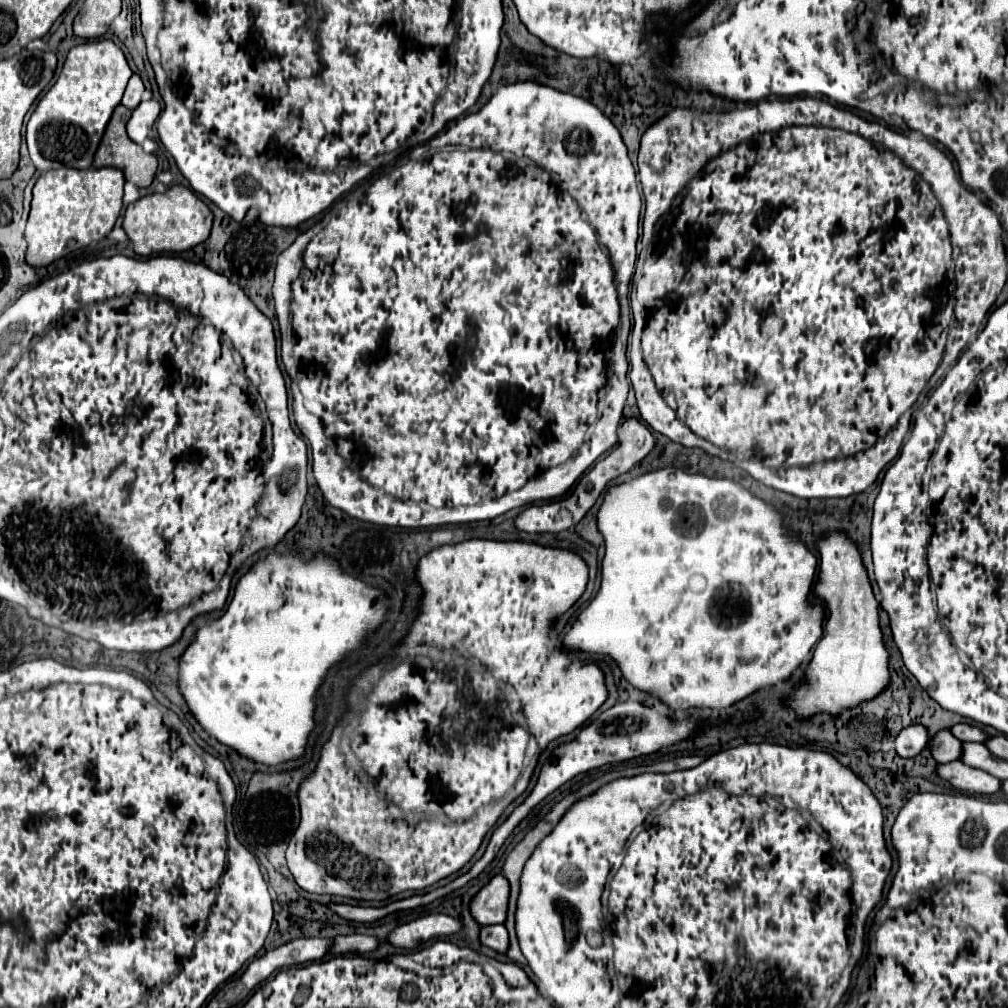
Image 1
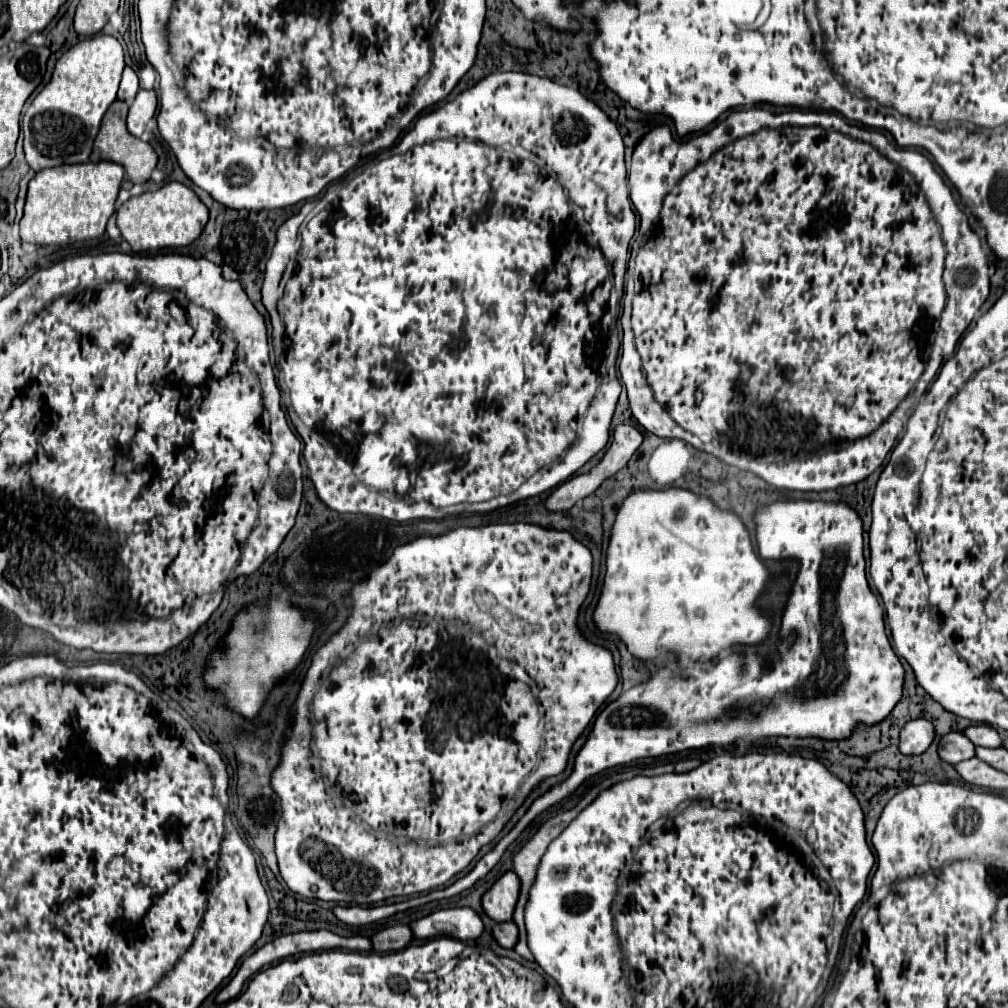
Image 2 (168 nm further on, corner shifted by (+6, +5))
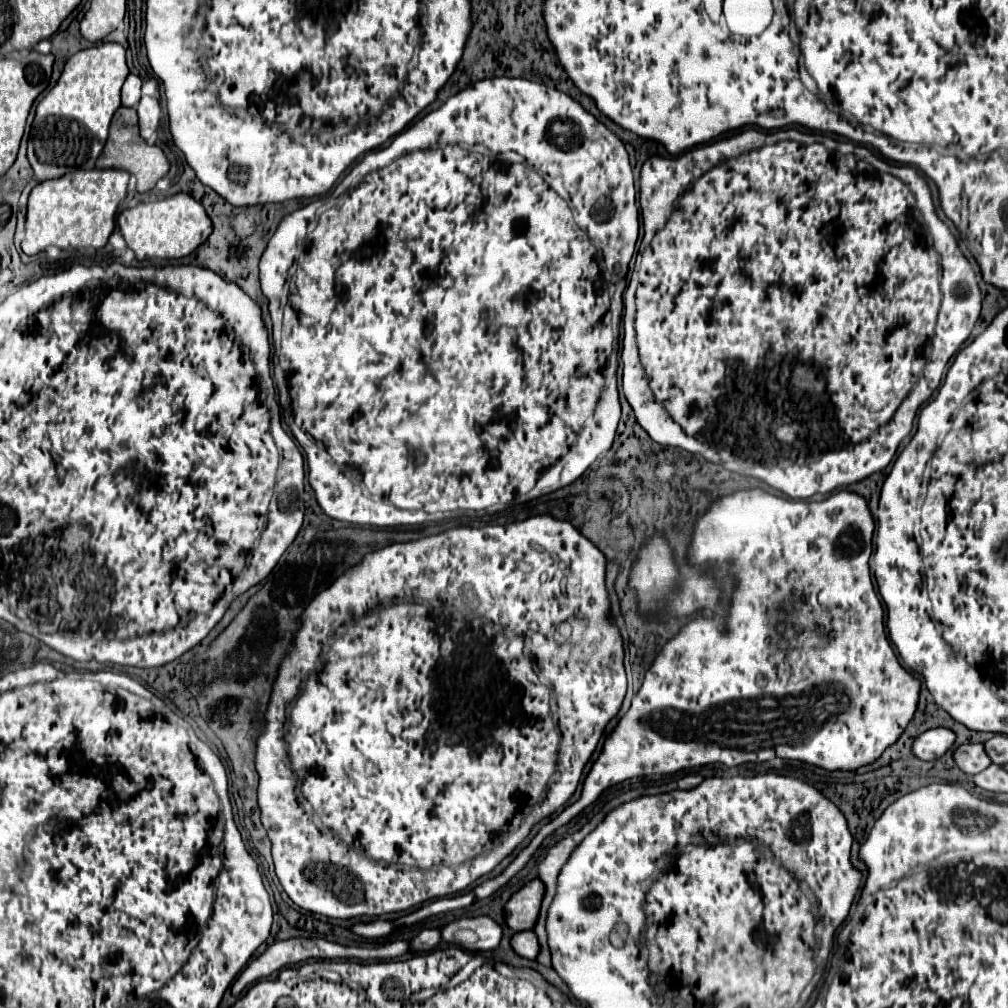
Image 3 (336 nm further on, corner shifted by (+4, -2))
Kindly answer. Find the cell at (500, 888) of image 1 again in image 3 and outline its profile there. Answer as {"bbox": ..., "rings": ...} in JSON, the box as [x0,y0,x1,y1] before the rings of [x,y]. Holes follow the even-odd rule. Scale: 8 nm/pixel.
{"bbox":[505,880,545,932],"rings":[[[541,880],[525,884],[517,894],[513,894],[513,898],[505,906],[507,926],[515,932],[533,930],[541,910],[543,896],[545,896],[545,884]]]}

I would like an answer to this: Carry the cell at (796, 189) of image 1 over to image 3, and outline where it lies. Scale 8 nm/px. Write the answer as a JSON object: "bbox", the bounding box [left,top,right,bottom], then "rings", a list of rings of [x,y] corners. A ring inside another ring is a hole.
{"bbox":[621,128,981,500],"rings":[[[785,128],[785,130],[773,130],[773,132],[745,130],[733,138],[695,146],[681,156],[673,156],[673,158],[653,156],[643,164],[639,184],[641,184],[639,204],[641,204],[641,216],[643,216],[643,228],[645,228],[643,244],[645,246],[649,244],[649,246],[643,250],[641,262],[636,261],[635,270],[631,274],[629,285],[623,294],[623,352],[621,352],[623,384],[621,386],[623,386],[627,402],[631,404],[633,412],[635,412],[637,422],[645,428],[645,432],[655,442],[659,442],[663,446],[675,446],[675,448],[683,448],[687,452],[689,452],[691,438],[701,442],[703,444],[701,454],[707,456],[707,460],[721,464],[725,468],[725,472],[731,472],[733,482],[731,484],[723,482],[721,486],[737,487],[737,489],[741,486],[743,489],[747,486],[743,484],[753,484],[753,488],[758,487],[766,491],[769,490],[770,486],[772,493],[778,491],[780,495],[788,498],[799,498],[799,500],[805,500],[817,492],[829,494],[837,488],[859,482],[859,480],[871,476],[873,472],[883,470],[893,460],[899,444],[909,436],[919,406],[923,402],[927,402],[931,398],[931,394],[935,392],[935,388],[939,386],[941,376],[943,376],[951,356],[971,336],[971,330],[973,330],[975,322],[979,320],[979,312],[981,312],[981,292],[979,292],[977,270],[961,254],[951,230],[939,220],[925,178],[911,166],[897,166],[897,164],[885,162],[883,158],[875,156],[865,146],[861,152],[859,144],[835,142],[833,138],[823,136],[823,134],[803,134],[795,128]],[[921,216],[923,216],[923,222],[927,226],[927,232],[933,238],[933,246],[929,246],[929,240],[925,238]],[[931,338],[933,338],[933,350],[931,350],[931,356],[925,364],[925,346]],[[813,420],[823,420],[823,424],[839,426],[839,430],[843,434],[847,434],[849,440],[855,444],[845,444],[843,436],[835,434],[837,430],[833,430],[833,426],[827,426],[825,434],[815,434],[811,440],[805,440],[807,434],[813,434],[813,424],[815,424]]]}

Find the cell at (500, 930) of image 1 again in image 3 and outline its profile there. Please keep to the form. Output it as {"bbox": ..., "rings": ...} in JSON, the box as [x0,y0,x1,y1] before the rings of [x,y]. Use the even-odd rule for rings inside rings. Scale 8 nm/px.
{"bbox":[511,930,541,960],"rings":[[[533,930],[513,934],[511,946],[513,946],[513,950],[515,950],[519,956],[529,958],[529,960],[535,960],[535,958],[539,956],[539,950],[541,950],[539,940],[537,940],[537,934],[535,934]]]}

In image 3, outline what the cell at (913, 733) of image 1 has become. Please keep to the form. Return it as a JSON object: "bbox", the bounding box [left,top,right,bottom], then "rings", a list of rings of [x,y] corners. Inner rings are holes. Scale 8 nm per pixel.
{"bbox":[913,728,955,760],"rings":[[[933,728],[923,732],[913,742],[913,754],[921,760],[937,760],[941,758],[955,742],[955,732],[949,728]]]}

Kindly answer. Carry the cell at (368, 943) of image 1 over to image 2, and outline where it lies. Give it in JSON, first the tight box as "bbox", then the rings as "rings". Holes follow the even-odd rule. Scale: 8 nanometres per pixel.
{"bbox":[371,925,413,953],"rings":[[[395,925],[395,927],[387,927],[387,929],[381,929],[379,933],[375,933],[371,937],[371,945],[373,945],[373,951],[377,951],[377,953],[399,951],[399,949],[407,947],[411,943],[411,939],[413,939],[413,935],[407,925]]]}

